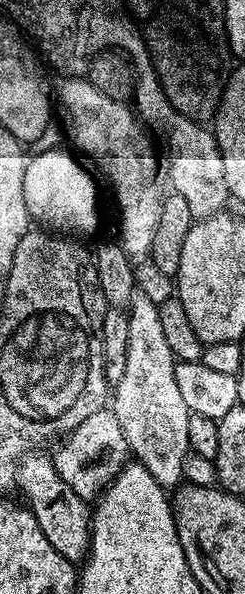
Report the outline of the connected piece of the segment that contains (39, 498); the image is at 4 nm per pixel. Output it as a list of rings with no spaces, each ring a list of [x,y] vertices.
[[[34,454],[23,461],[18,467],[17,489],[22,489],[26,497],[25,505],[36,516],[36,524],[40,524],[40,532],[44,532],[48,544],[64,556],[64,560],[78,564],[89,555],[90,552],[90,523],[92,510],[87,499],[76,496],[72,488],[56,472],[53,461],[42,454]]]

